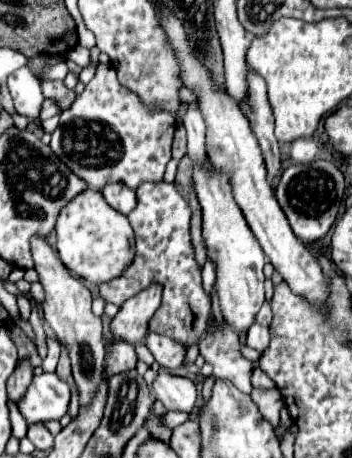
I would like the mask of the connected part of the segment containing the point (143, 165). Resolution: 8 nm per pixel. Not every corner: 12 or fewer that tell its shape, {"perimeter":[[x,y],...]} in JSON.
{"perimeter":[[110,65],[50,149],[92,189],[162,181],[176,121]]}

